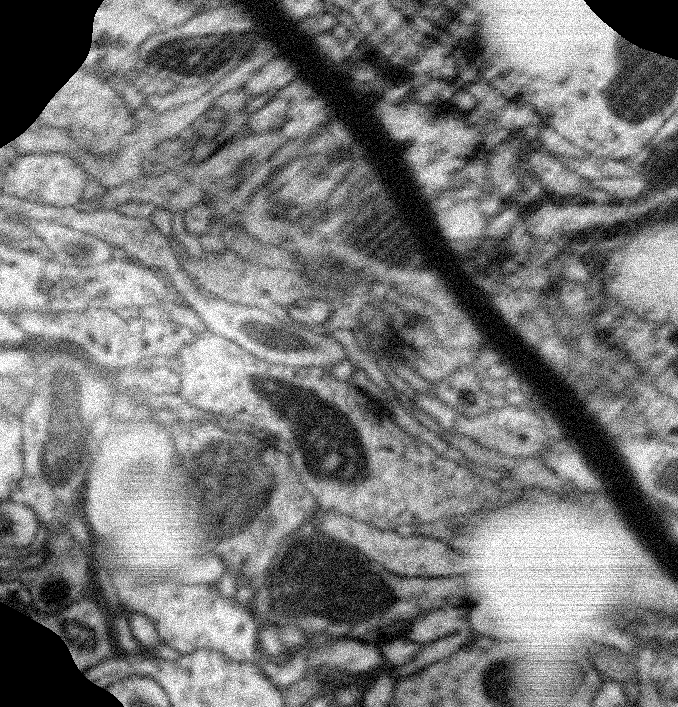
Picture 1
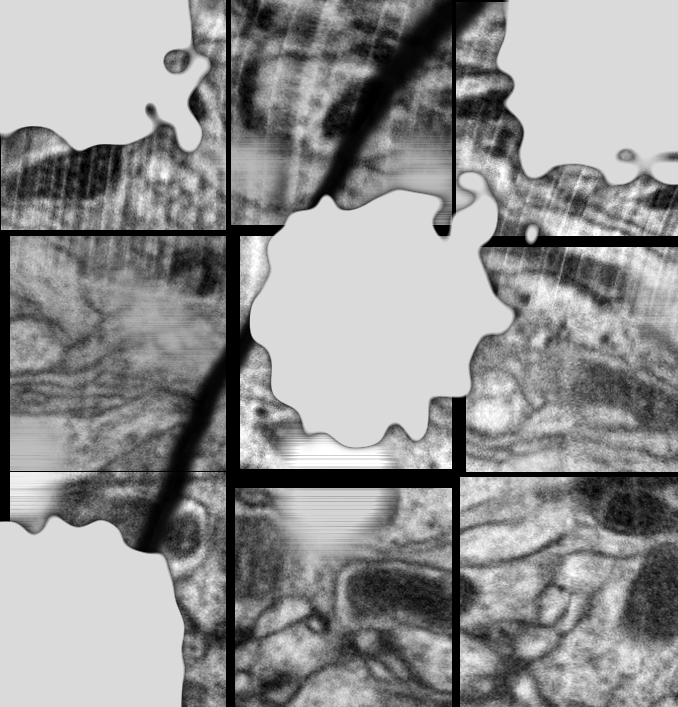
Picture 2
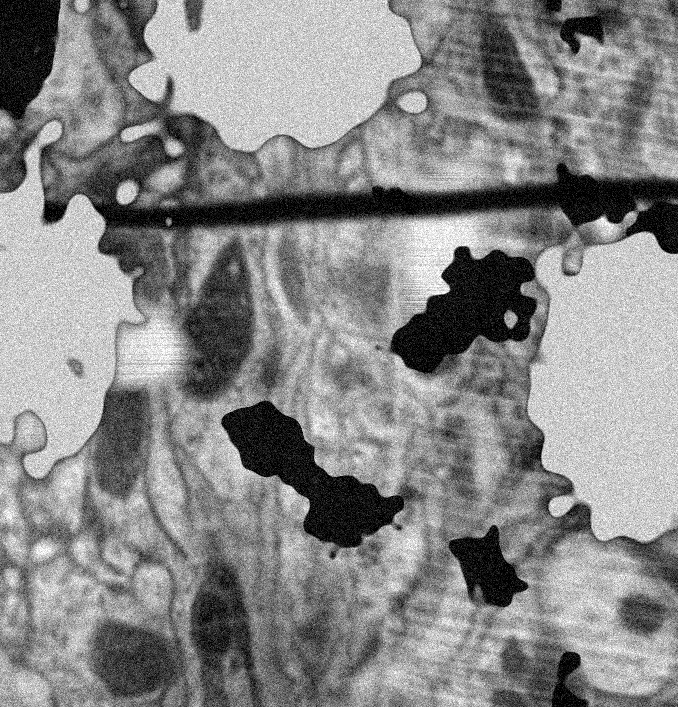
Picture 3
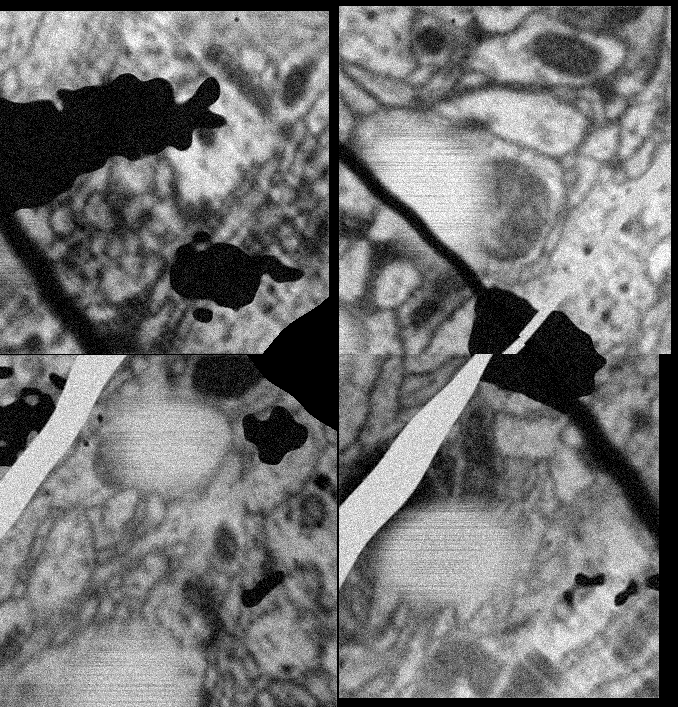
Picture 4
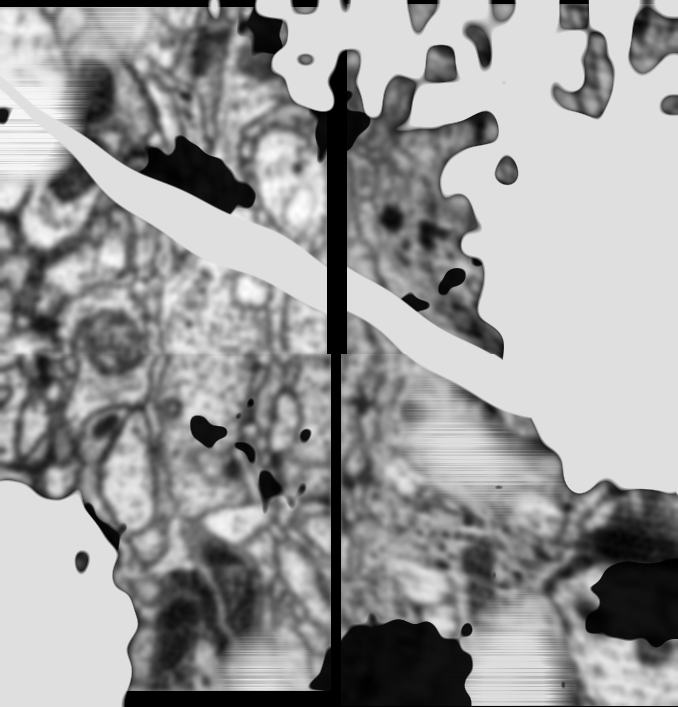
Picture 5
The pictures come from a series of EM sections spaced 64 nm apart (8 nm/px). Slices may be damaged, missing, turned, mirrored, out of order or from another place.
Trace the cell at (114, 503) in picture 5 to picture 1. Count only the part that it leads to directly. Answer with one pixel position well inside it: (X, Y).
(416, 555)

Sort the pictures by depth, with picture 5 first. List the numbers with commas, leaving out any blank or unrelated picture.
5, 4, 1, 3, 2

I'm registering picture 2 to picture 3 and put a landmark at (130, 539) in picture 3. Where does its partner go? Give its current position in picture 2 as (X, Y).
(531, 591)

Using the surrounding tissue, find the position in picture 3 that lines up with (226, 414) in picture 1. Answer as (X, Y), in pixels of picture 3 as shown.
(187, 238)

